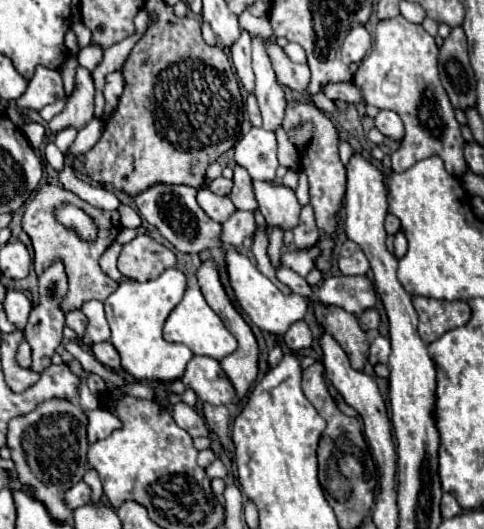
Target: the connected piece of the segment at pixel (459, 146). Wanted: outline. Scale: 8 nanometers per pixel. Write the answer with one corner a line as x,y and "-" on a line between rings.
403,16
381,20
375,30
375,44
369,56
359,64
353,84
361,88
367,104
377,108
393,110
401,116
405,126
405,136
399,148
391,154
393,170
405,172
415,162
429,158
433,154
441,156
445,170
457,178
467,170
463,158
465,140
455,120
449,96
439,80
437,70
437,44
421,24
411,24

